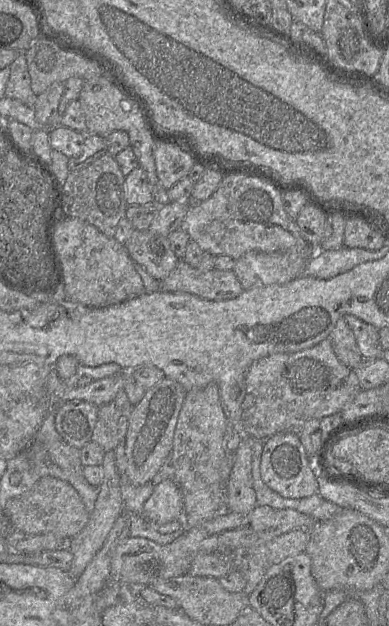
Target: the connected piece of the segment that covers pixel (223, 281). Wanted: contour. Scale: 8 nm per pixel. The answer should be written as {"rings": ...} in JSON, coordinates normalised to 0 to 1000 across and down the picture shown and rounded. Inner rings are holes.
{"rings":[[[468,414],[447,431],[411,449],[424,466],[478,466],[537,481],[581,481],[612,474],[625,460],[599,431],[517,433]]]}

